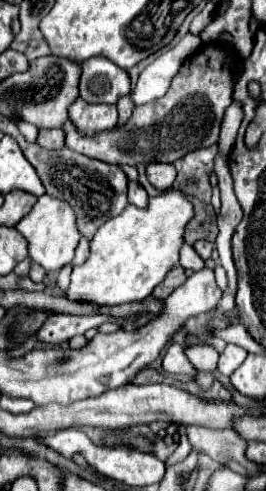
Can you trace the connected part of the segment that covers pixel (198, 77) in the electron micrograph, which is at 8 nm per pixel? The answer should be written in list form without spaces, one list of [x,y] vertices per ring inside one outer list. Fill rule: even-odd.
[[[212,41],[186,59],[178,75],[172,79],[168,93],[146,105],[138,105],[132,117],[122,125],[92,137],[82,135],[72,121],[62,125],[66,147],[110,165],[148,165],[174,163],[186,153],[218,143],[220,125],[226,107],[232,103],[232,65],[234,51]]]

